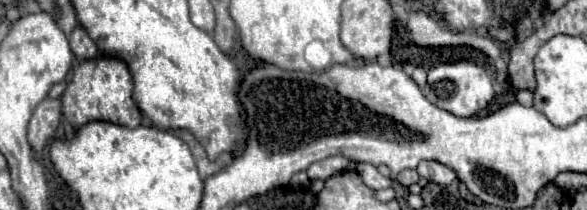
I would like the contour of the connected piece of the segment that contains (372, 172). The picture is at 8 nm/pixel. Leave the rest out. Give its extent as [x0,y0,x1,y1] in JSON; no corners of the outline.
[357,162,393,190]

